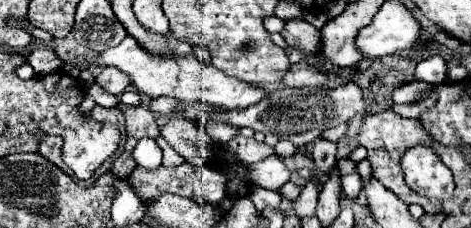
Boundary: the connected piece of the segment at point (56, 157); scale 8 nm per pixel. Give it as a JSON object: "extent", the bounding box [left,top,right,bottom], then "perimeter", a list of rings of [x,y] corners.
{"extent":[39,135,73,177],"perimeter":[[[49,135],[49,137],[45,137],[45,139],[39,143],[39,153],[43,153],[51,163],[55,163],[59,169],[63,169],[67,175],[73,177],[73,173],[69,171],[69,167],[61,161],[61,147],[63,147],[63,139]]]}

